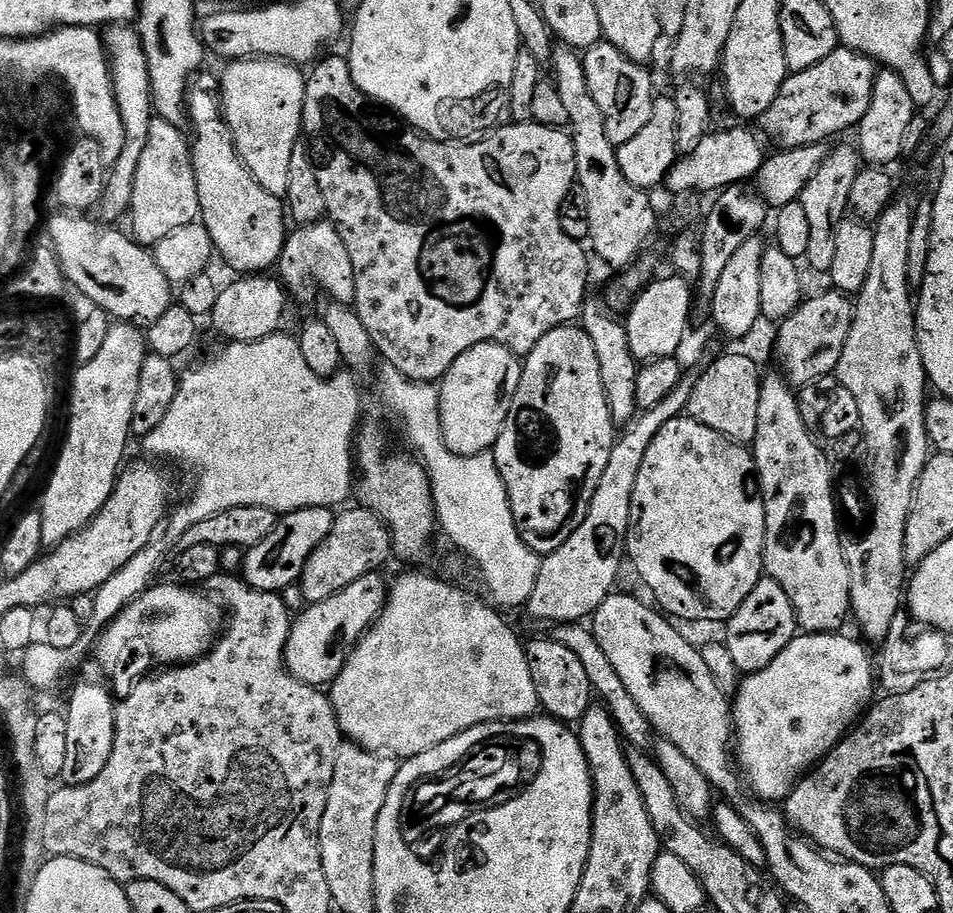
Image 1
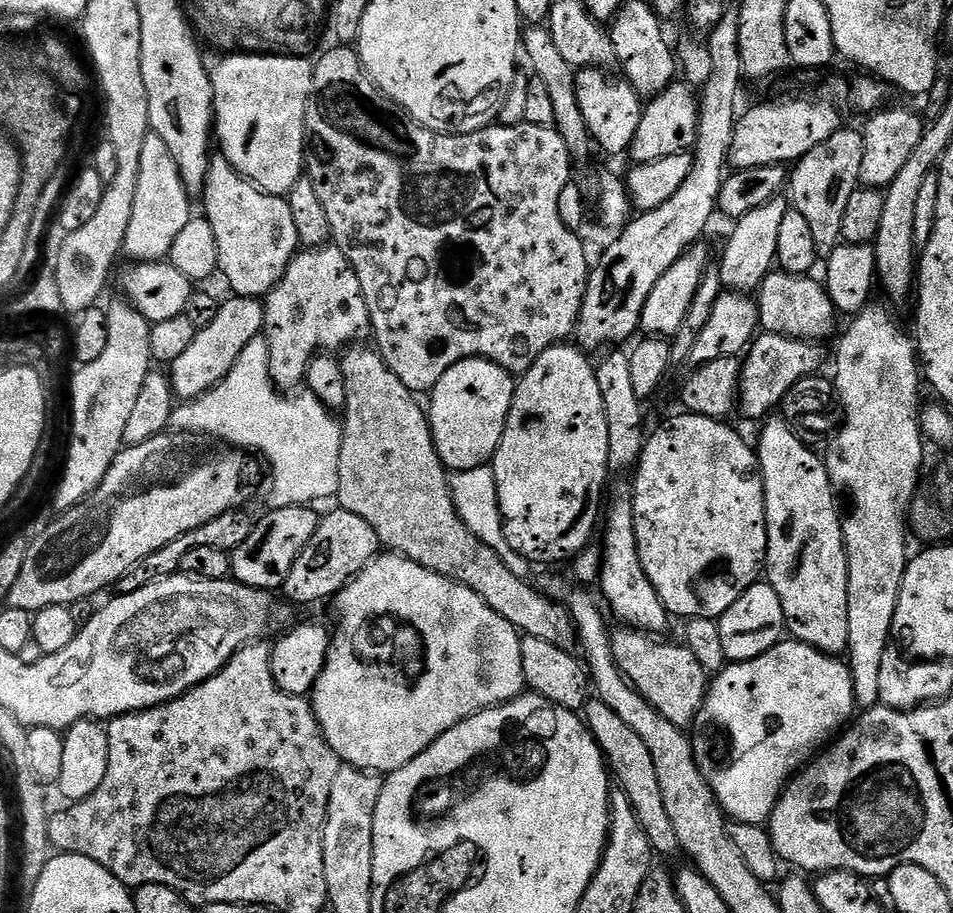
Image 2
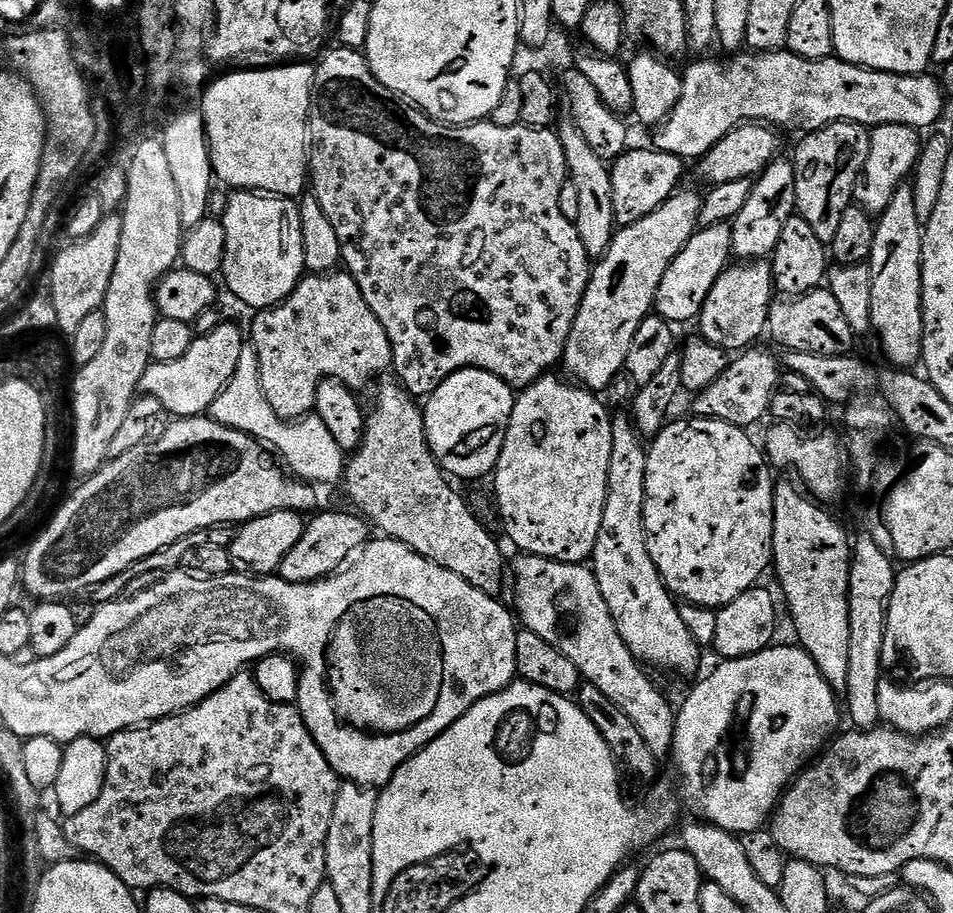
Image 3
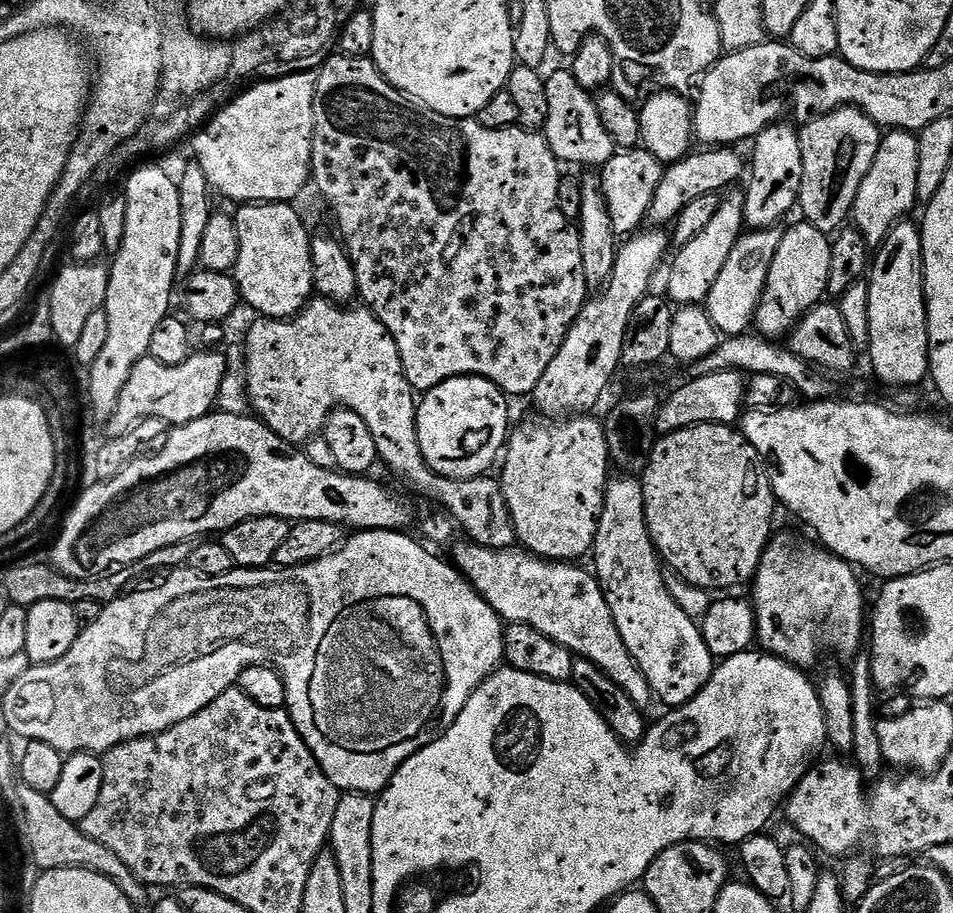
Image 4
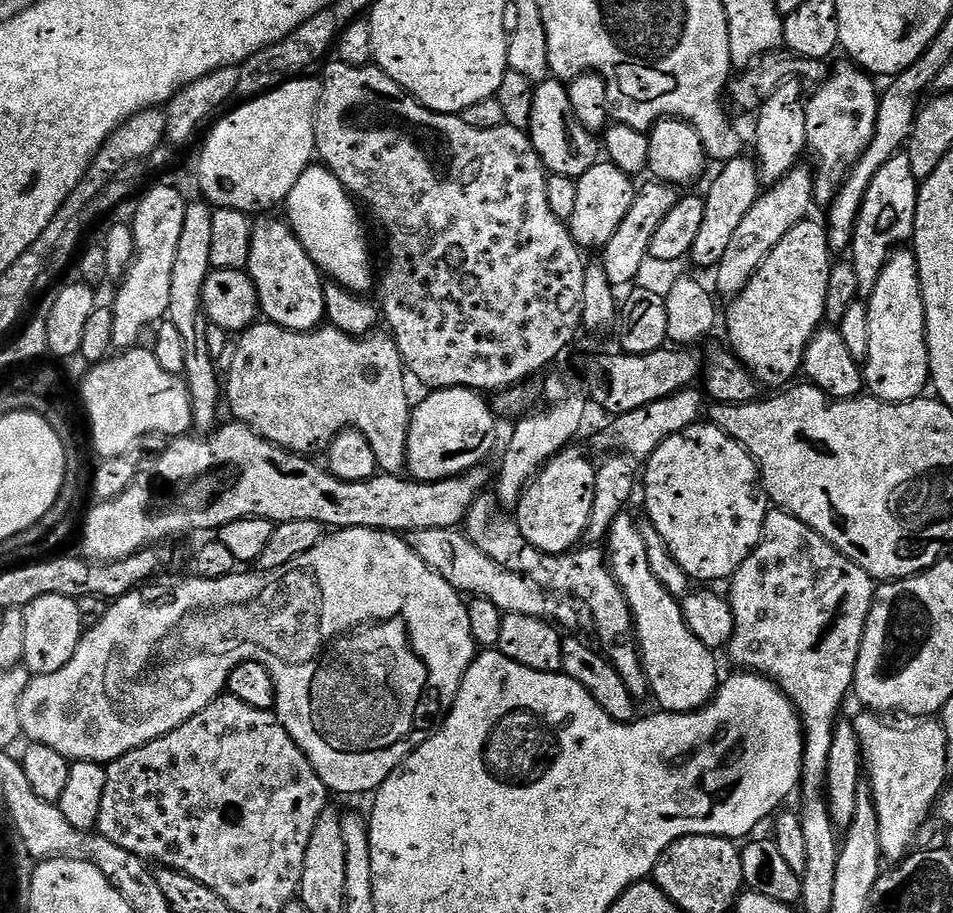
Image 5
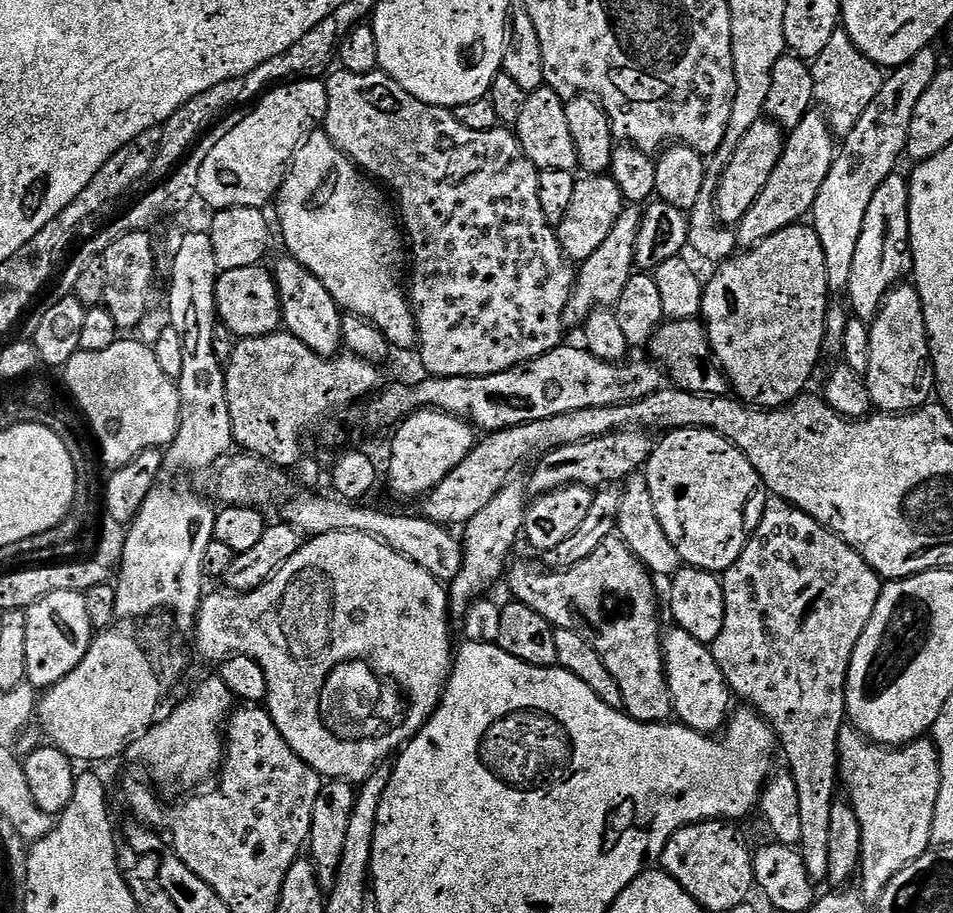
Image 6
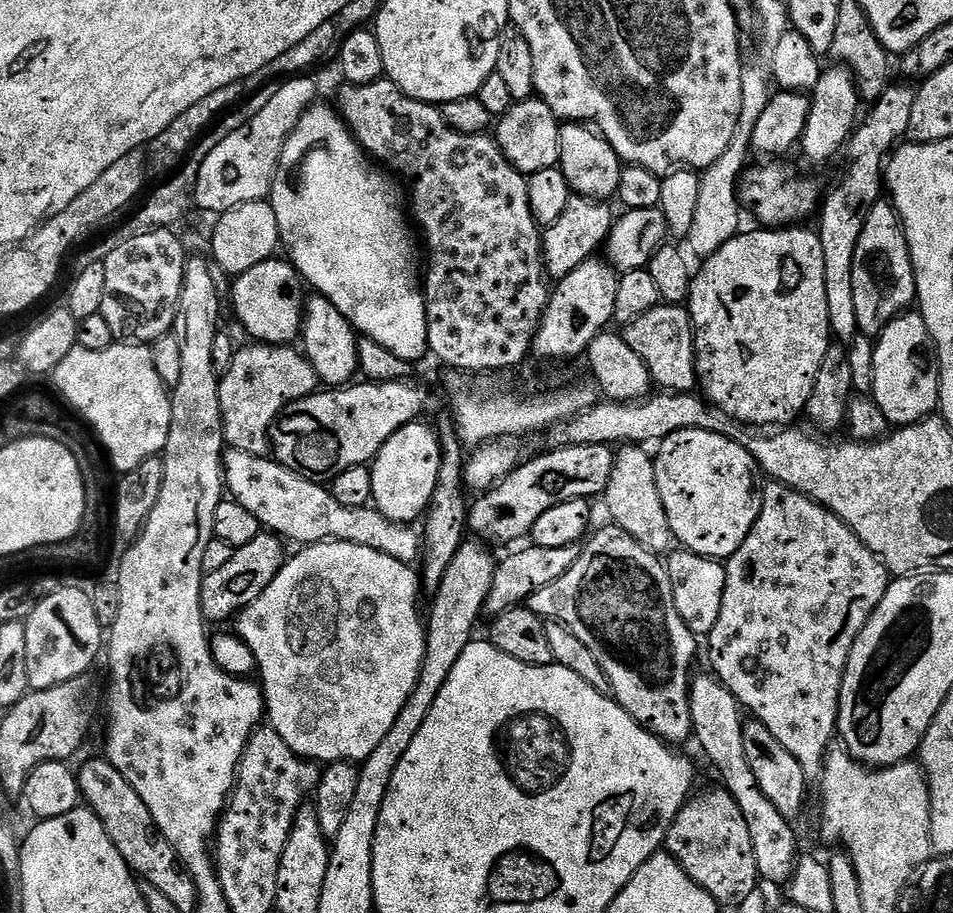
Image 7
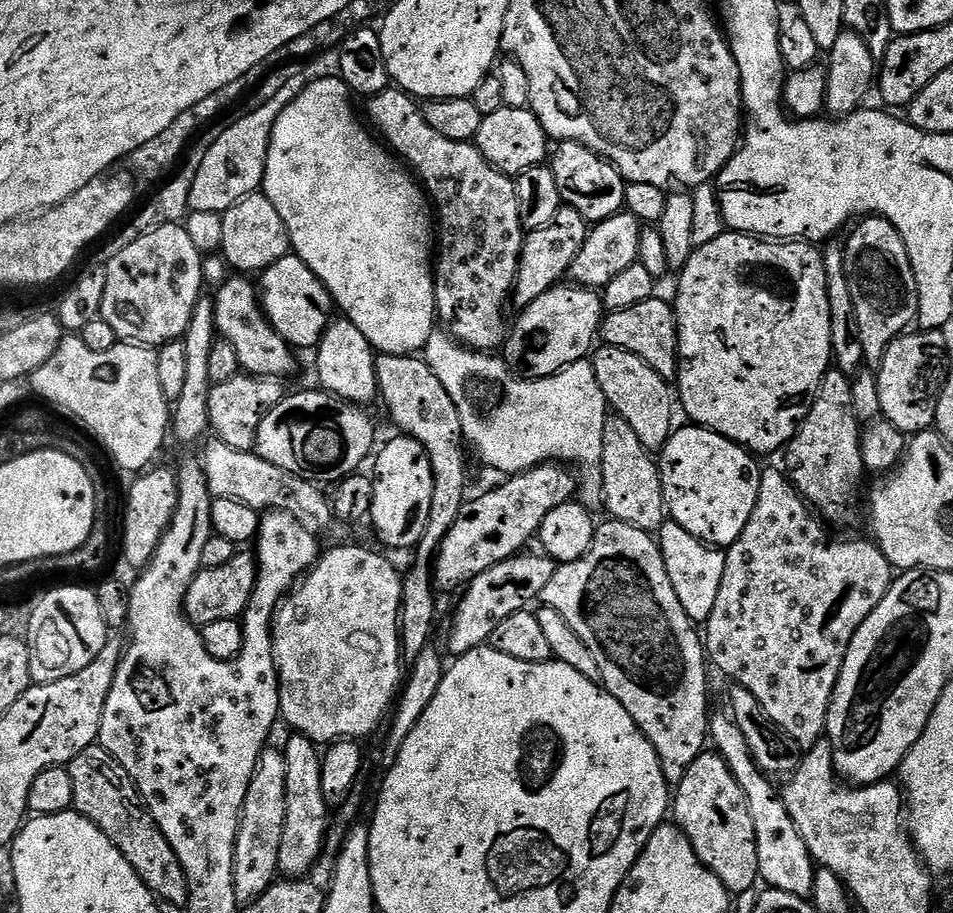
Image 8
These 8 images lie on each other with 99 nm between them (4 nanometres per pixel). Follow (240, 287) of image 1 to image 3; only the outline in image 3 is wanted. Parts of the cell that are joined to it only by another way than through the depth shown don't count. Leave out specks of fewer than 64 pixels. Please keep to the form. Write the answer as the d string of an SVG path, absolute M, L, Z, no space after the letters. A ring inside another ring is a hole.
M221 322L210 334L196 336L190 350L186 350L182 358L175 362L149 364L146 374L142 374L140 392L158 398L165 413L173 417L205 415L218 398L218 394L222 394L222 390L234 378L245 346L246 336L245 333L244 336L240 333L239 326Z

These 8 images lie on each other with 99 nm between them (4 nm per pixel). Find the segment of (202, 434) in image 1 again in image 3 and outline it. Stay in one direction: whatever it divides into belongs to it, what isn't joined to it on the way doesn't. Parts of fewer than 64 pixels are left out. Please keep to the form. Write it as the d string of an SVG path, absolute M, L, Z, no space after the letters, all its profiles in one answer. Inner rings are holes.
M245 346L242 350L238 370L222 390L222 394L218 394L218 398L213 402L210 415L213 420L222 422L234 430L242 430L273 449L276 447L284 455L283 463L305 482L321 486L320 484L332 484L335 480L337 483L344 475L346 453L340 449L338 442L334 442L330 430L326 430L326 422L322 422L320 416L309 414L289 422L274 414L270 402L266 402L266 394L262 394L258 354L251 346Z

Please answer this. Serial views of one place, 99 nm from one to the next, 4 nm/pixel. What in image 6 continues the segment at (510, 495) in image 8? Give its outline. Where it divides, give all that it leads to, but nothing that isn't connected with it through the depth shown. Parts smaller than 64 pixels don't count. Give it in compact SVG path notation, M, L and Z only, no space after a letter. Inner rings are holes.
M629 430L606 434L602 438L594 438L586 442L574 442L574 446L555 448L553 452L545 452L535 461L536 469L532 477L527 477L526 487L533 497L545 496L547 492L556 492L570 484L583 484L593 490L601 486L616 486L637 475L648 463L654 447L654 440L647 431Z

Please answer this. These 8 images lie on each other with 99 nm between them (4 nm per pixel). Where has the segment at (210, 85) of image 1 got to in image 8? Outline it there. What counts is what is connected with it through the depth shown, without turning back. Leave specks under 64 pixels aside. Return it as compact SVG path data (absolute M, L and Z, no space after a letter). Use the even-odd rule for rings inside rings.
M336 318L328 325L328 329L324 331L324 335L320 337L320 343L316 345L314 349L314 355L316 355L316 376L320 379L319 387L331 394L331 396L337 396L340 400L349 400L352 404L359 404L361 406L371 405L371 400L374 401L378 396L378 389L376 387L376 357L377 353L374 351L371 342L366 338L366 334L362 334L362 330L358 330L358 326L354 326L354 322L345 320L343 318Z

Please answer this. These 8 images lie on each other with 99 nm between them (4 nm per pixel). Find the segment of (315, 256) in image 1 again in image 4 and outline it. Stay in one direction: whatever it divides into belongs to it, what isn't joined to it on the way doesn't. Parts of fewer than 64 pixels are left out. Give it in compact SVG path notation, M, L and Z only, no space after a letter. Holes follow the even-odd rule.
M313 298L309 300L308 307L291 320L256 318L248 328L248 340L243 341L251 411L267 428L274 430L278 438L288 444L304 446L309 440L323 433L326 418L335 408L352 408L354 414L358 414L362 422L370 426L370 434L374 434L374 442L378 442L379 463L385 464L398 479L405 480L414 491L425 492L430 499L437 500L446 508L444 510L459 529L461 526L468 535L465 537L471 543L487 548L513 547L517 538L510 518L510 506L506 506L504 491L495 475L485 474L455 480L449 476L440 476L424 460L416 433L418 400L402 370L398 346L390 330L382 326L382 322L373 312L363 306L356 307L341 306L323 298Z

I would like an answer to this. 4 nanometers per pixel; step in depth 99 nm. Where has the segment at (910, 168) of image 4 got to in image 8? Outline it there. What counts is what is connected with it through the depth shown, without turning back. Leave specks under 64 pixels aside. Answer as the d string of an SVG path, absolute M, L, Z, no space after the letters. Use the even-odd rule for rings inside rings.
M869 216L861 219L851 232L852 237L846 240L844 250L846 278L850 282L850 295L854 298L854 311L858 313L864 364L876 370L889 344L905 335L917 319L920 311L918 286L914 282L914 270L910 266L906 246L889 220Z

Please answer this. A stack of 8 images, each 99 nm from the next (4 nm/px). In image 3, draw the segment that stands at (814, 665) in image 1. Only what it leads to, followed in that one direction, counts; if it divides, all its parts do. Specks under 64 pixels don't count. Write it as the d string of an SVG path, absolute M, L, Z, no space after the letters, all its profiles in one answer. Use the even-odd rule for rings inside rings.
M769 646L758 654L750 654L746 658L737 660L724 660L705 678L701 684L692 688L692 693L684 700L684 705L679 705L676 713L676 725L674 726L674 742L670 753L670 760L676 763L680 771L680 780L684 783L684 792L692 803L692 808L697 812L697 817L703 818L707 823L718 826L722 830L733 834L761 831L769 823L774 809L781 796L784 795L794 777L829 743L830 737L837 731L836 723L842 720L842 708L836 705L838 694L822 678L818 666L814 666L814 658L806 654L799 646L793 648L776 648Z

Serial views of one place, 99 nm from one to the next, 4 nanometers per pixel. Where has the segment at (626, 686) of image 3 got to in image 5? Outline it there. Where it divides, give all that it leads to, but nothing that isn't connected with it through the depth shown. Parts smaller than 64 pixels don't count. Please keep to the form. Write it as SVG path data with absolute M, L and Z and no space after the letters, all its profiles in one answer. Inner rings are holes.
M455 528L418 530L407 533L406 539L414 554L418 554L418 558L422 558L426 566L446 578L446 582L450 582L450 586L454 586L461 594L473 592L474 595L489 600L494 607L501 608L499 611L504 614L530 614L543 620L551 618L564 630L576 630L580 624L582 608L575 599L561 598L547 592L528 577L514 570L506 570L506 566L498 566L498 562L482 554L482 550L478 550L478 546L474 546L474 542L470 542L470 538L464 535L463 531Z

